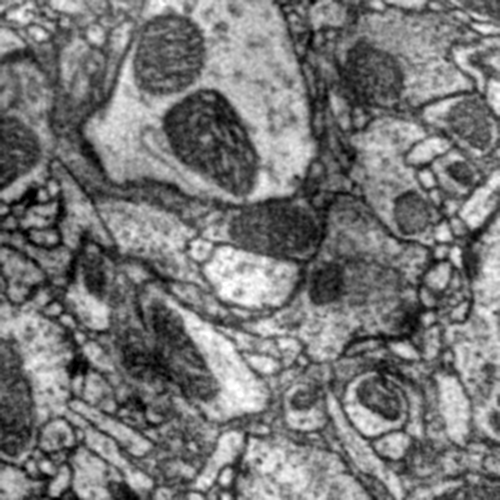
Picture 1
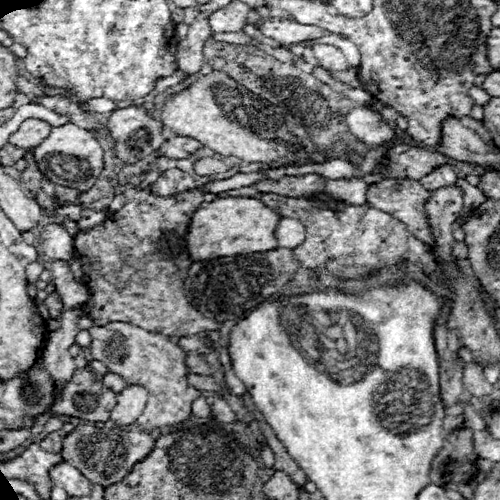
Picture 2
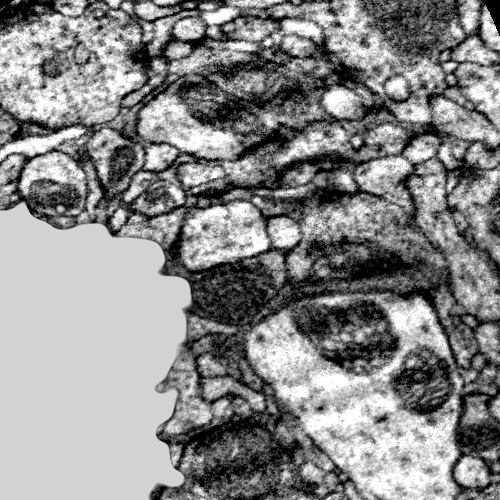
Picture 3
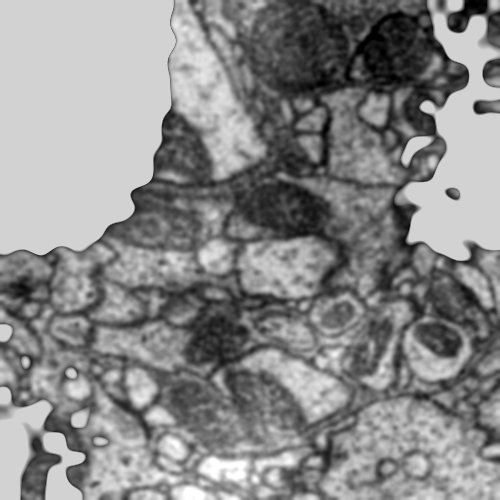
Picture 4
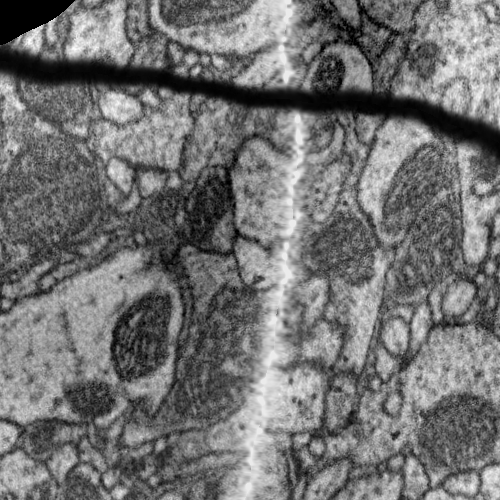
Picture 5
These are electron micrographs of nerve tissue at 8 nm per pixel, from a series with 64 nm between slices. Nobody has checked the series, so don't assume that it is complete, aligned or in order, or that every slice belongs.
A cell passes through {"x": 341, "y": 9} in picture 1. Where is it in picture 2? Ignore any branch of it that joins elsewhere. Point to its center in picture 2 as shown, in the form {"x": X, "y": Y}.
{"x": 280, "y": 489}

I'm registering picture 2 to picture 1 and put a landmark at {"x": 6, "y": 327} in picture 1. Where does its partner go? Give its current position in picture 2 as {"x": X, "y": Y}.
{"x": 443, "y": 83}

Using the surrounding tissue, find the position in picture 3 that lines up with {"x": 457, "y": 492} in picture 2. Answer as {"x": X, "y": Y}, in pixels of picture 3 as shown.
{"x": 489, "y": 460}

